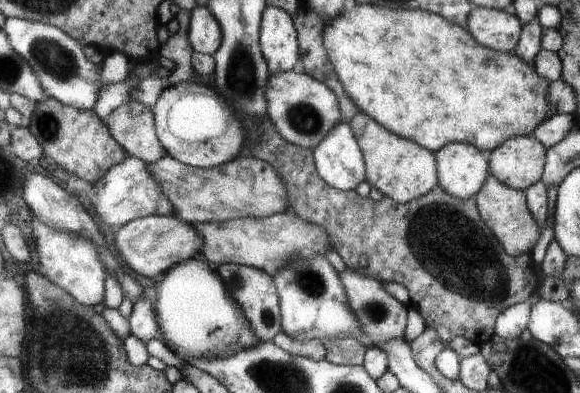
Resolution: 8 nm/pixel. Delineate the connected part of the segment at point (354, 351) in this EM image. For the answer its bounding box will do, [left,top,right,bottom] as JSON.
[324,337,369,366]

